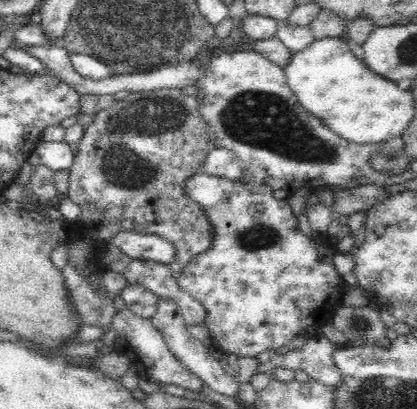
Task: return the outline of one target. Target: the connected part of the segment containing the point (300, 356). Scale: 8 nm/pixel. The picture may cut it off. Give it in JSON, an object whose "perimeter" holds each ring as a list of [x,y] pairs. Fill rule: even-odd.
{"perimeter":[[[320,332],[307,338],[302,347],[284,354],[273,354],[269,361],[257,367],[253,375],[266,374],[273,379],[277,369],[291,369],[294,373],[303,371],[323,385],[335,386],[342,377],[332,361],[333,351],[333,343]]]}

